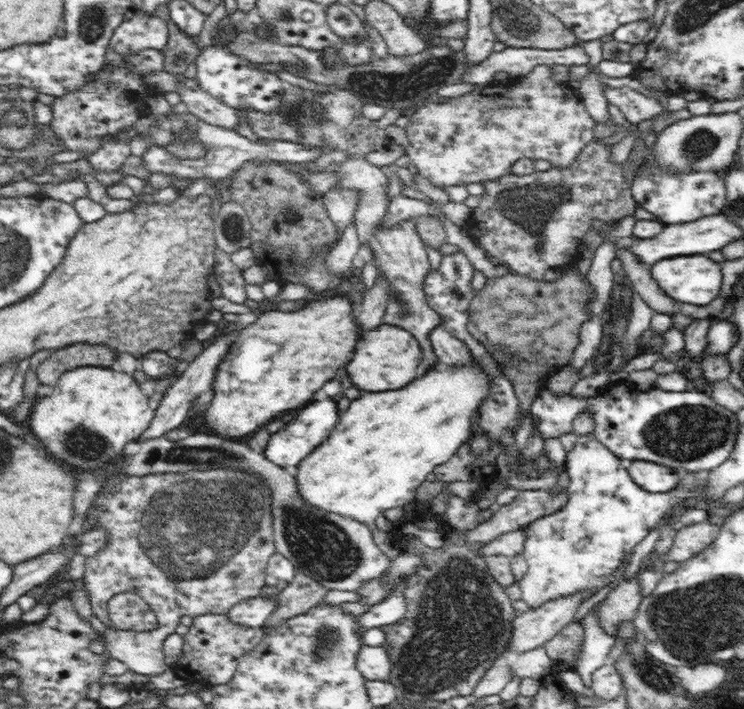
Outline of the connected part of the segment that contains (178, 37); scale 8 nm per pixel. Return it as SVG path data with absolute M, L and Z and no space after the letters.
M164 4L157 7L154 14L162 17L168 25L168 43L163 49L164 54L167 54L166 71L173 75L183 74L200 54L200 49L197 48L198 39L192 39L184 34L181 28L168 18L168 10Z

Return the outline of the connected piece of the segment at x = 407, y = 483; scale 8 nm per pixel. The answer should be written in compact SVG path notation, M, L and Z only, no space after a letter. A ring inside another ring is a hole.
M472 362L472 365L445 366L439 364L432 366L430 372L426 372L422 378L414 380L412 384L408 384L408 386L399 390L388 390L384 393L362 392L362 396L356 398L356 400L352 400L352 402L350 402L350 408L348 408L346 412L342 412L336 427L332 430L330 436L324 440L323 444L317 448L316 451L313 451L300 466L296 467L296 483L298 483L298 489L300 489L302 499L304 499L306 503L310 503L310 505L314 505L324 511L341 514L341 516L345 518L366 524L372 532L372 538L378 546L378 549L380 549L388 559L394 560L394 558L400 554L399 548L394 546L395 534L393 532L387 533L379 530L375 525L376 519L382 515L382 512L388 510L388 508L403 507L405 504L413 501L415 499L416 488L426 480L426 476L428 476L434 468L449 462L454 454L457 454L464 448L464 444L468 442L468 438L470 438L470 434L473 432L472 420L474 420L474 414L478 414L478 410L480 410L480 406L482 406L480 402L484 402L484 400L490 396L490 387L490 376L488 376L477 363Z

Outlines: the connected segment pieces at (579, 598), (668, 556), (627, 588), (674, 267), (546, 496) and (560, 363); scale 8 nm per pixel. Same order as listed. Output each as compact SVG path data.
M578 591L571 595L548 600L538 608L526 611L512 620L512 638L506 650L518 654L544 646L554 638L564 626L573 622L580 604L590 598L588 591Z
M703 521L694 526L682 527L674 536L672 548L660 556L662 562L684 562L696 554L700 554L708 544L718 537L721 526Z
M636 572L630 579L622 580L614 589L610 590L606 598L595 606L594 611L600 619L600 625L606 633L615 637L617 626L622 621L633 620L637 606L643 601L639 578Z
M702 254L666 258L662 262L656 262L650 272L652 272L654 280L660 282L658 285L668 296L672 296L678 302L696 306L706 306L712 300L716 300L718 292L720 292L720 286L722 286L720 263Z
M527 490L520 491L520 494L516 497L514 502L507 505L501 505L494 512L492 518L488 521L479 521L474 529L468 531L468 536L464 539L467 544L480 544L483 546L492 542L494 538L503 536L504 534L522 529L528 524L539 520L541 517L555 514L557 510L560 510L567 503L566 491L561 491L557 494L548 492L548 490Z
M574 265L563 269L560 279L553 282L502 273L485 285L472 297L469 304L468 331L478 339L488 352L500 352L496 346L512 346L520 350L524 362L502 364L504 373L513 380L514 391L520 406L520 417L513 427L517 432L522 418L531 414L533 401L538 394L540 378L568 364L575 346L579 343L579 328L589 319L587 304L593 297L593 288L587 277Z

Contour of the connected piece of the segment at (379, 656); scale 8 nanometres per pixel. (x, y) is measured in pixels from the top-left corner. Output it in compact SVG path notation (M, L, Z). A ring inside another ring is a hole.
M363 644L356 658L357 668L367 680L388 681L390 678L392 664L384 647Z

